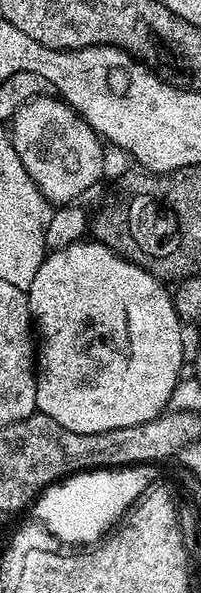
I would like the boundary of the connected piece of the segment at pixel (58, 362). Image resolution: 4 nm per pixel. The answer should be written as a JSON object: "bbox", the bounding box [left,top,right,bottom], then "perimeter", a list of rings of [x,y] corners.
{"bbox":[27,241,183,433],"perimeter":[[[96,241],[72,243],[58,251],[49,251],[39,269],[33,273],[33,280],[27,289],[29,297],[29,313],[39,336],[39,354],[35,359],[37,372],[37,411],[53,417],[63,428],[74,430],[75,433],[103,433],[109,429],[123,429],[124,426],[135,426],[162,414],[170,406],[172,391],[182,378],[181,373],[181,327],[183,321],[173,308],[173,297],[168,287],[139,265],[127,261],[117,255],[110,247]]]}

